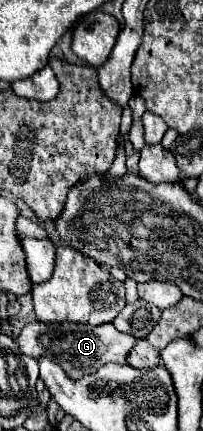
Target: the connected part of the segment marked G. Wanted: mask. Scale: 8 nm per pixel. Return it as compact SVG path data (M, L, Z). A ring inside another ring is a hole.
M28 323L22 333L18 335L16 343L20 345L20 351L38 359L40 355L50 357L56 361L70 379L82 379L84 375L96 373L98 367L108 363L126 365L126 357L130 349L138 343L136 337L130 337L128 333L122 333L114 329L112 323L106 325L82 325L82 323Z

